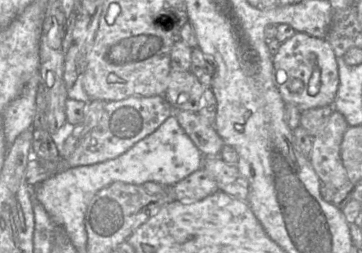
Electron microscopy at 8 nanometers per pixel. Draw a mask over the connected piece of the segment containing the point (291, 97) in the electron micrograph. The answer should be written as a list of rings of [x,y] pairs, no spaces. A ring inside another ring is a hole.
[[[296,32],[291,38],[281,43],[278,52],[273,56],[273,78],[285,103],[295,104],[301,111],[333,105],[339,86],[337,57],[326,39],[316,38],[307,33]],[[320,69],[320,89],[317,94],[308,93],[309,80],[315,71]],[[277,71],[286,73],[283,83],[276,81]],[[293,79],[302,81],[302,88],[297,91],[290,90]]]

